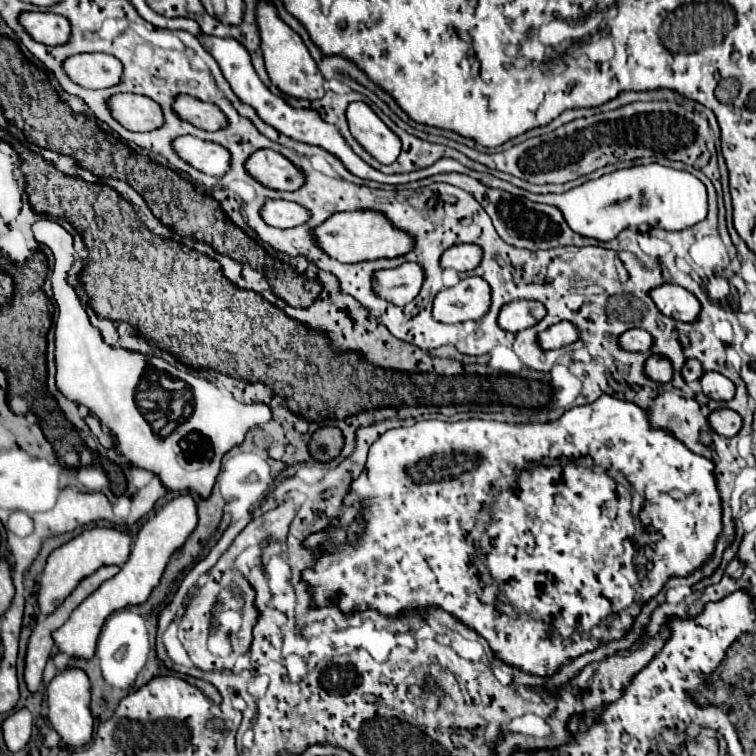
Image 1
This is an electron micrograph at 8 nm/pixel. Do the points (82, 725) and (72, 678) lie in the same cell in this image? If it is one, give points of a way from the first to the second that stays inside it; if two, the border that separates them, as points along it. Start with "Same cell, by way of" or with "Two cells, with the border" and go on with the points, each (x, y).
Same cell, by way of (74, 702)

